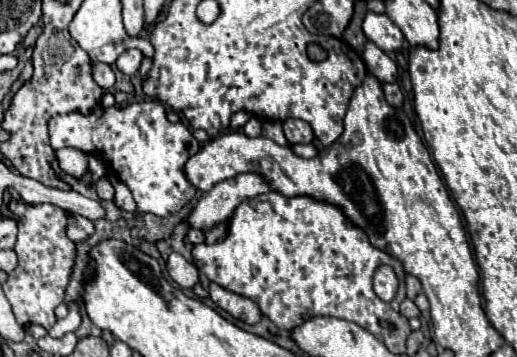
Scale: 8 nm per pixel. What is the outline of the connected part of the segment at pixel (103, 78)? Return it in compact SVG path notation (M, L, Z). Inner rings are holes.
M99 62L93 64L93 78L105 90L111 90L115 84L115 72L111 70L109 64L99 64Z

